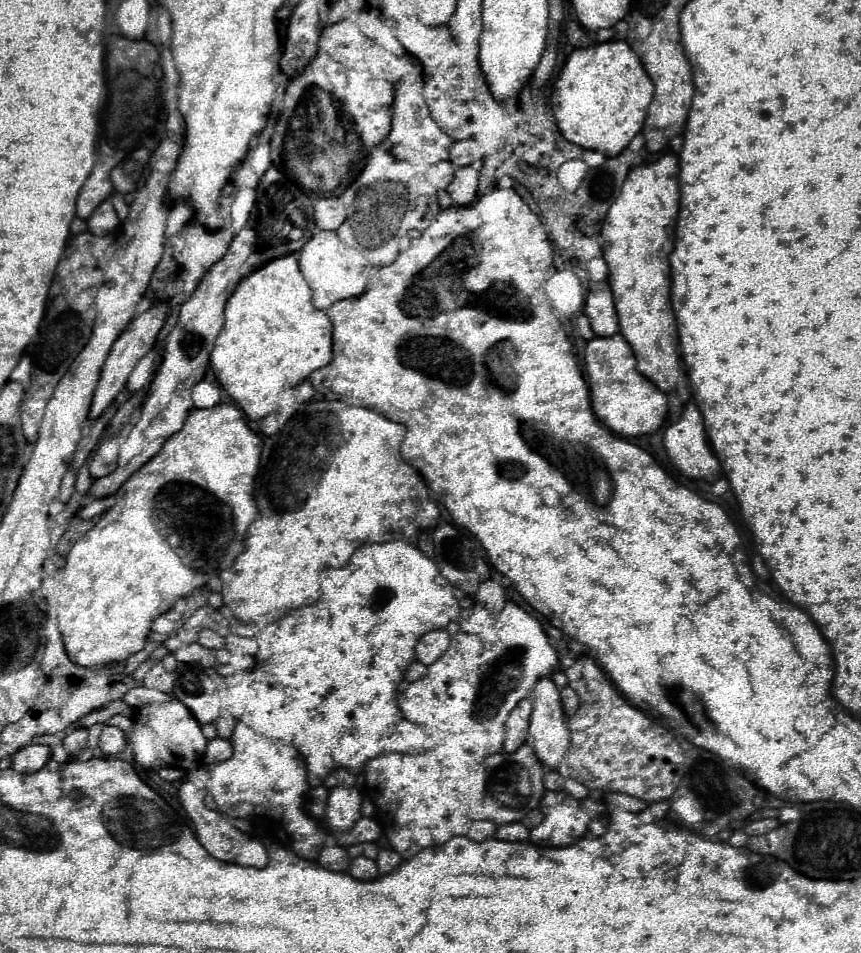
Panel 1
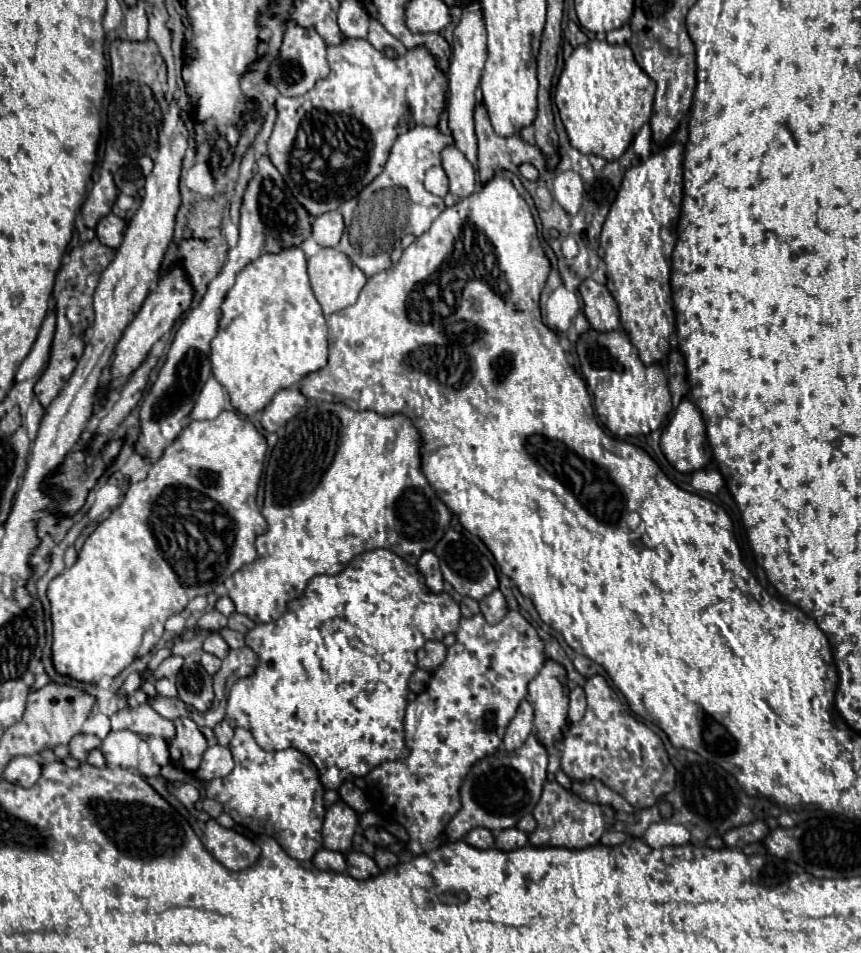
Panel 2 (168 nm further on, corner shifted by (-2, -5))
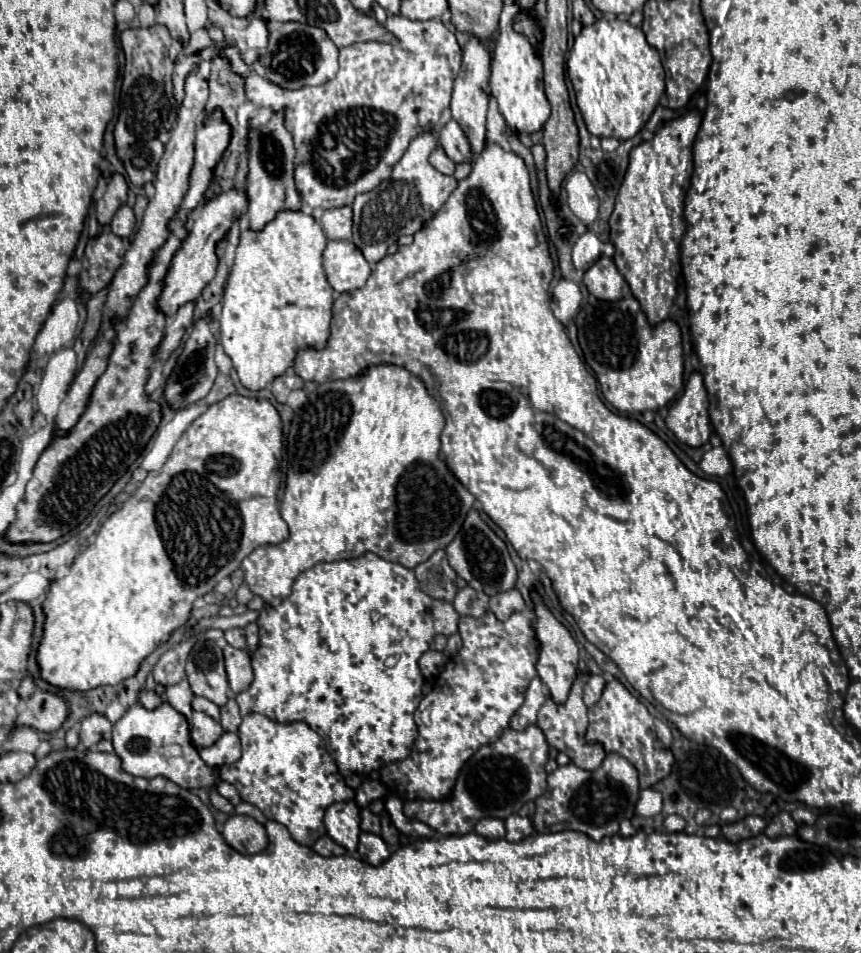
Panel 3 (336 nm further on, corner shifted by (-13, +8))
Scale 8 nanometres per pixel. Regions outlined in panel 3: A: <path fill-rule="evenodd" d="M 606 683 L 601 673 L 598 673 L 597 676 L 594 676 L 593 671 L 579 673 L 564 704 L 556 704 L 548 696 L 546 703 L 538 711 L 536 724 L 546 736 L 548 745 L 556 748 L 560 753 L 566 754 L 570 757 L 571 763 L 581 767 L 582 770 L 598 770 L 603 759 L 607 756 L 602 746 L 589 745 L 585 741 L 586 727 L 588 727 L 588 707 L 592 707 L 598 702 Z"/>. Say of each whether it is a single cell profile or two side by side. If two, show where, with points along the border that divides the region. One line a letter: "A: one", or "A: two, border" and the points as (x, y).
A: two, border (590, 672), (582, 689), (582, 701), (587, 707)

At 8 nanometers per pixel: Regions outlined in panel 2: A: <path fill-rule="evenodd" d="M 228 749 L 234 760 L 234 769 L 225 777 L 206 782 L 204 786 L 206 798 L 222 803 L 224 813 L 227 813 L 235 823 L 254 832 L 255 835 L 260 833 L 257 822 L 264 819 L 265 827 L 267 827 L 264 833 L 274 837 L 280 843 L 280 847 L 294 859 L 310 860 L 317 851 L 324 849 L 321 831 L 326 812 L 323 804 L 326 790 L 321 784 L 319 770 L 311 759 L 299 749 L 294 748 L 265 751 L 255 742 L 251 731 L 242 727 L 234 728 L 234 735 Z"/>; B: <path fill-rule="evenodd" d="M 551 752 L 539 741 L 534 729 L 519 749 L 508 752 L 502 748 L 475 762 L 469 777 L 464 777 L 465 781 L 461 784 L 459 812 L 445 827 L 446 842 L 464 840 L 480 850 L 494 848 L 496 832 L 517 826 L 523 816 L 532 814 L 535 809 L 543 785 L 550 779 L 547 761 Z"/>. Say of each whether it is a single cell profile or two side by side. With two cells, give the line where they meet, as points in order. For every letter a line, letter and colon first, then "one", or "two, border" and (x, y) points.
A: one
B: two, border (494, 833), (486, 827), (476, 827), (469, 830), (464, 835), (464, 839)

